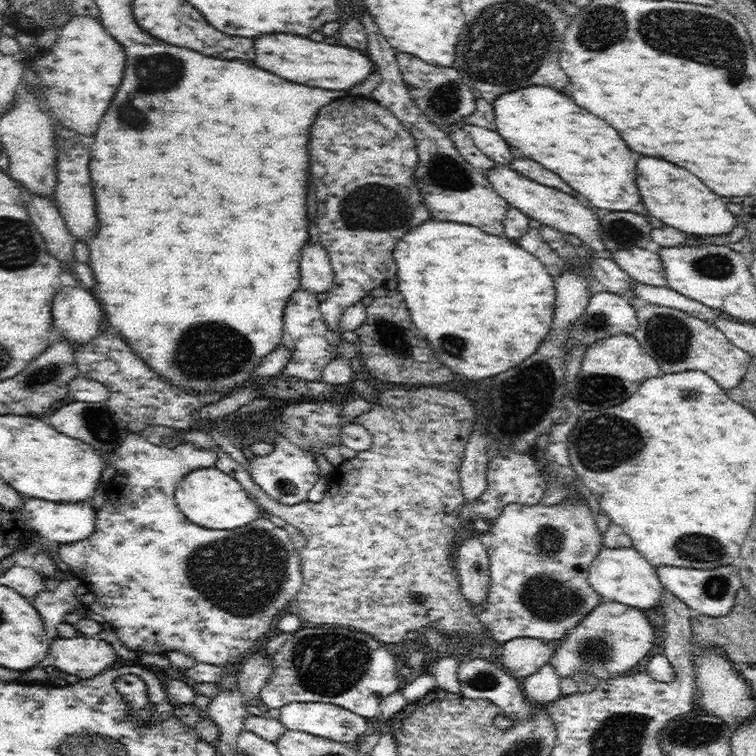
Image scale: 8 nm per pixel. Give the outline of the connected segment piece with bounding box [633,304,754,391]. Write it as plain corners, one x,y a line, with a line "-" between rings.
646,304
636,309
636,316
638,326
633,334
644,351
659,364
659,369
664,374
700,370
728,391
740,384
748,365
754,360
748,351
738,348
713,324
690,316
681,310

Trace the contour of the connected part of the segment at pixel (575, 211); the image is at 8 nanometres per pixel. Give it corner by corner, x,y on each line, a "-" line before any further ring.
499,165
488,170
486,177
492,183
492,188
505,198
509,205
521,210
528,217
538,220
541,224
551,226
562,233
574,234
582,240
583,244
596,252
597,256
611,258
611,254
604,248
604,243
600,239
600,231
598,231
600,219
594,210
581,204
574,195
534,182
531,178
525,177
506,165

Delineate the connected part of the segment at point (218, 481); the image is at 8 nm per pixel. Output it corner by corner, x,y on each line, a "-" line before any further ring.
216,467
202,468
188,474
175,491
178,508
196,524
206,528
241,528
261,515
258,503
228,474

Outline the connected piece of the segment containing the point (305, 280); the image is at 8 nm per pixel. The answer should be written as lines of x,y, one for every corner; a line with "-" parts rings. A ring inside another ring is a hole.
321,245
304,246
300,262
301,283
299,288
309,293
323,293
332,286
334,280
333,266
328,253

